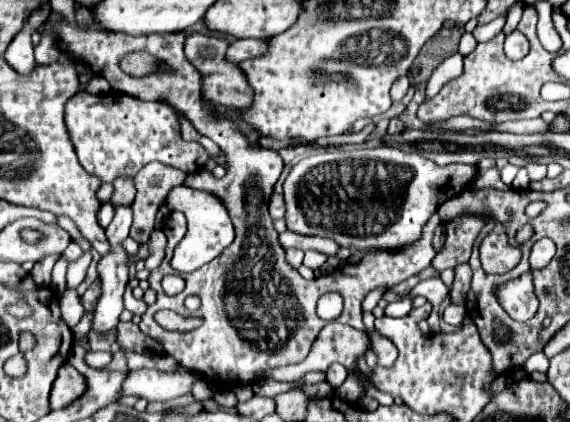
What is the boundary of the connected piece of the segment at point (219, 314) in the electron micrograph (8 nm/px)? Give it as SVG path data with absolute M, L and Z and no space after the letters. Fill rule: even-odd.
M59 23L53 27L51 35L59 39L59 47L63 51L69 51L75 61L87 63L93 69L93 73L105 77L111 83L111 89L147 101L169 99L179 111L183 111L191 119L191 123L199 133L213 139L221 147L221 151L225 151L225 155L229 157L231 167L223 179L217 179L211 172L200 170L188 174L185 185L189 185L191 189L205 189L209 193L217 193L217 197L225 201L229 217L235 225L235 241L225 249L225 253L221 253L221 257L215 257L209 265L203 265L201 269L183 275L187 287L179 295L167 297L161 289L161 279L163 275L173 273L169 265L173 249L187 232L185 215L172 212L163 227L167 235L165 259L149 275L149 285L157 291L157 301L151 307L147 307L147 311L143 313L139 329L151 339L155 339L167 355L177 359L181 367L197 371L207 381L217 381L217 385L229 381L237 381L241 385L253 385L259 371L273 369L279 365L299 363L305 359L317 333L325 327L325 321L319 319L315 313L315 303L323 293L339 291L345 299L345 311L339 315L337 321L351 325L359 331L365 331L365 325L361 321L363 297L377 287L391 289L393 285L405 281L407 277L421 273L423 269L429 267L431 259L435 257L431 241L437 225L441 223L438 211L425 223L421 237L413 241L413 245L405 245L405 249L393 249L393 251L369 249L369 253L365 253L359 263L345 263L337 267L331 275L305 281L297 271L293 271L285 263L285 251L277 241L273 219L267 213L267 203L273 193L273 185L283 171L283 161L279 153L273 149L261 149L261 151L249 149L247 139L237 131L237 127L231 121L213 115L201 105L201 75L183 55L183 41L185 41L183 33L129 37L123 33L85 31L81 27L73 29L67 23ZM139 51L145 51L155 59L163 61L163 69L157 69L155 73L145 77L133 77L129 73L123 73L119 65L121 59L129 53L139 53ZM189 295L201 299L201 307L197 311L189 311L187 307L183 307L183 301ZM159 309L171 309L187 317L189 315L203 317L205 323L203 327L193 329L189 333L167 331L159 327L157 321L153 319L153 315Z

